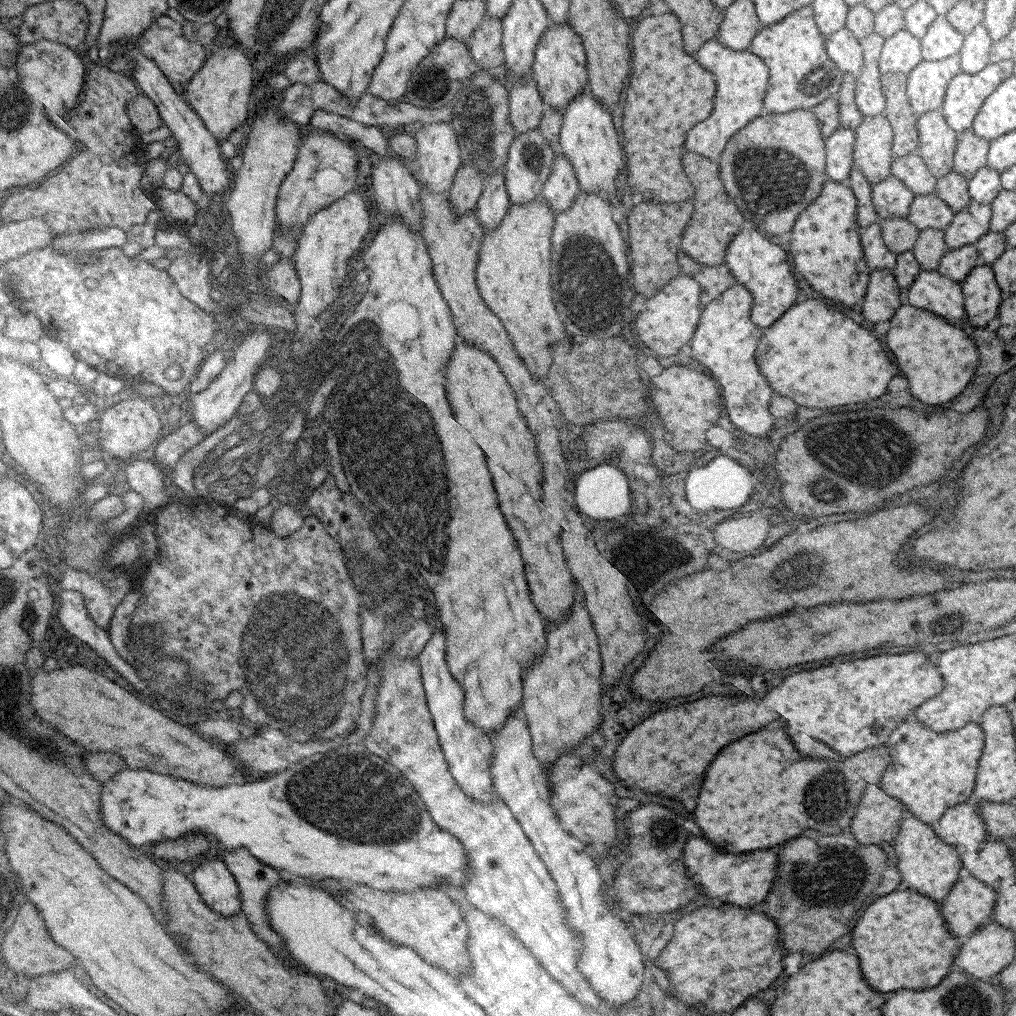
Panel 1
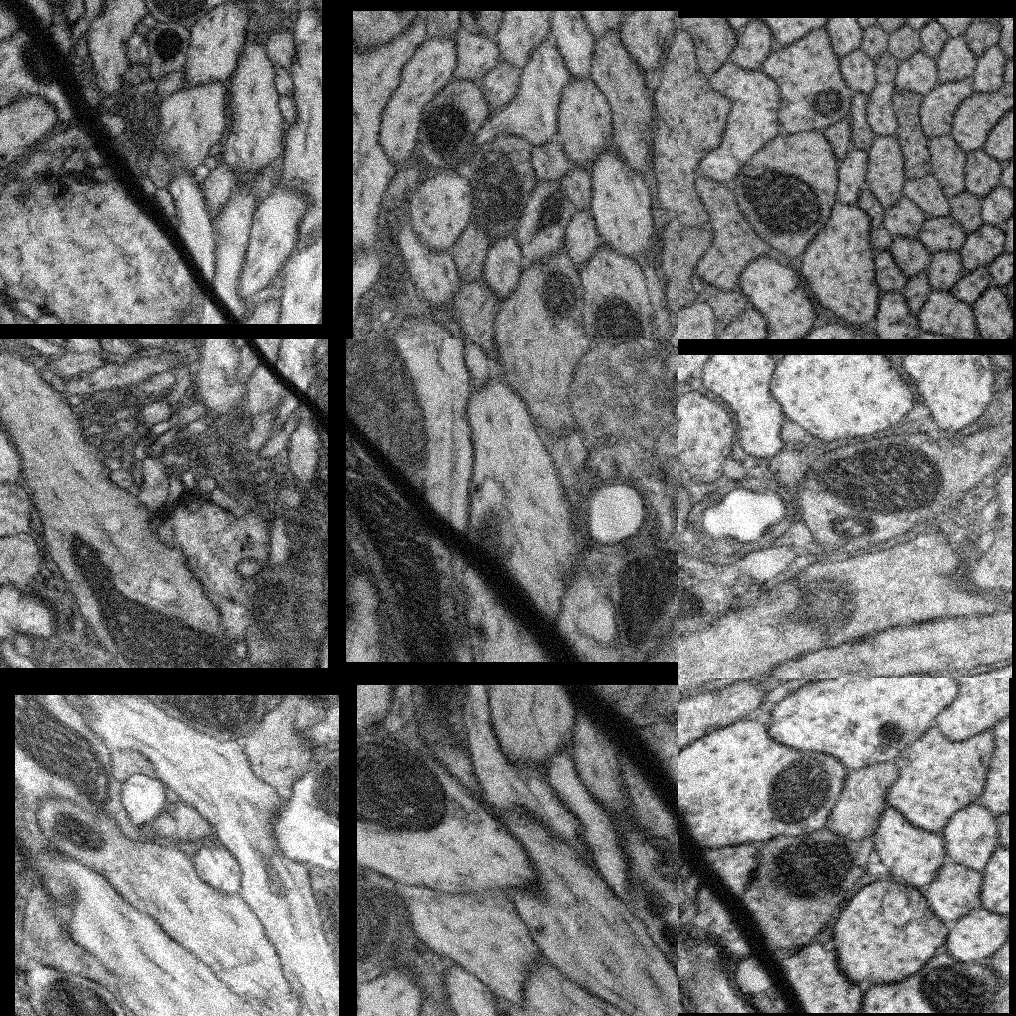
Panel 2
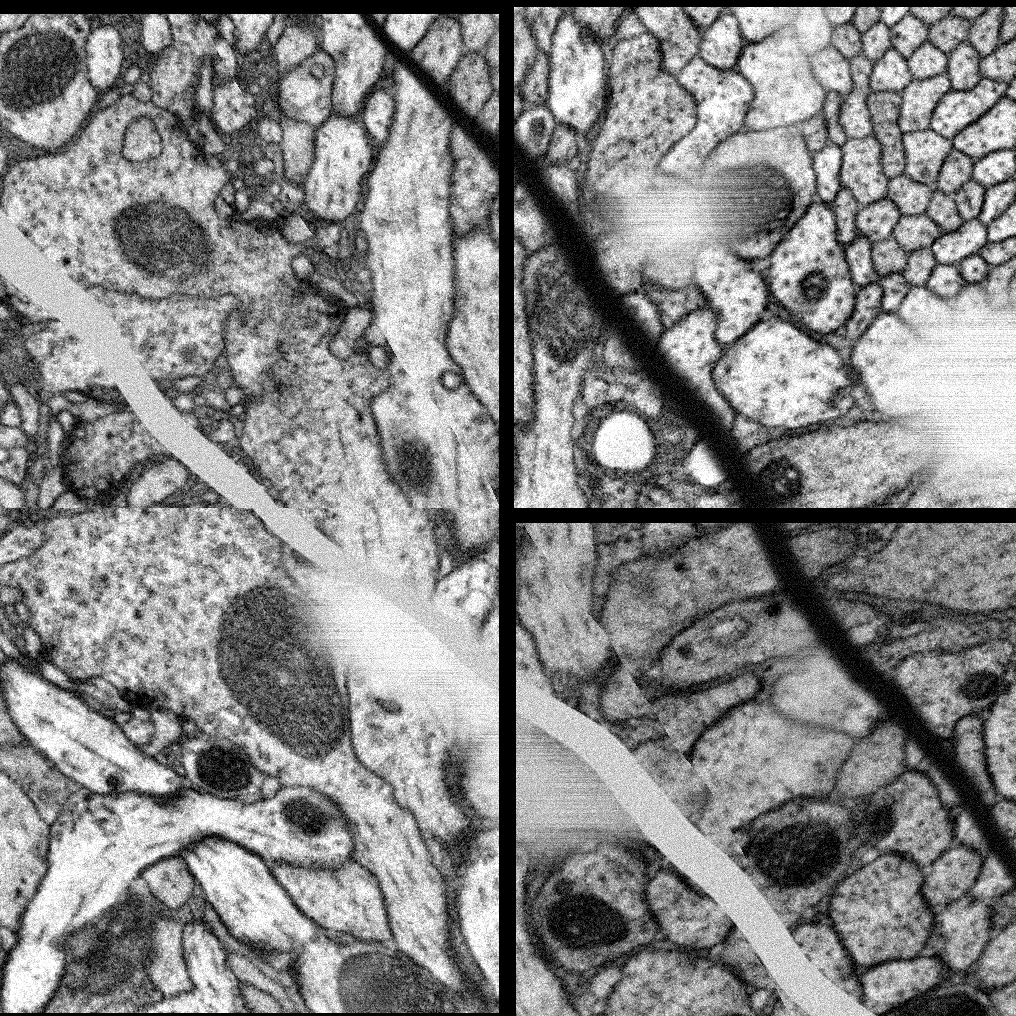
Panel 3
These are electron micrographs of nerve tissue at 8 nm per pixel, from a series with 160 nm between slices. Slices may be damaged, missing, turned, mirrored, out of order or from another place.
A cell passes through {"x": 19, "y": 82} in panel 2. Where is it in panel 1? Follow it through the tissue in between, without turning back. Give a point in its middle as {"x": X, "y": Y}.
{"x": 52, "y": 77}

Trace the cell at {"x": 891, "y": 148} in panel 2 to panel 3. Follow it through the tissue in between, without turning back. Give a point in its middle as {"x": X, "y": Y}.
{"x": 861, "y": 163}

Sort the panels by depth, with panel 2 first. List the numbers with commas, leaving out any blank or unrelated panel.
2, 1, 3

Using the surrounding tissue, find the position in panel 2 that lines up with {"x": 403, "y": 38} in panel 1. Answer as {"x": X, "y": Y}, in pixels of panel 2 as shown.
{"x": 420, "y": 67}

